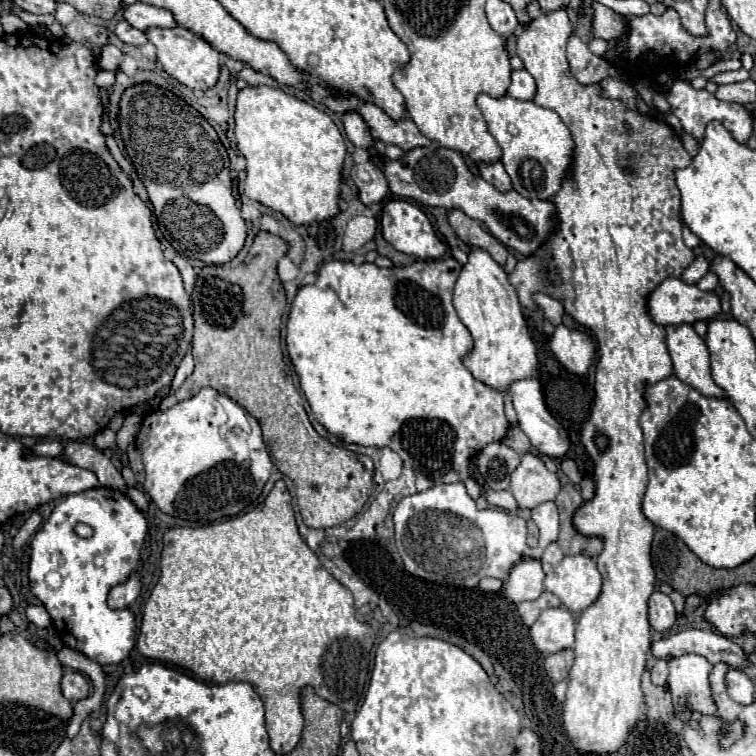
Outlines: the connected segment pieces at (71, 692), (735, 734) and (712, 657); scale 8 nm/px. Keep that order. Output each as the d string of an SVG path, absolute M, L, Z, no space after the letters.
M70 672L62 678L62 694L66 700L80 702L90 694L90 680L82 672Z
M736 720L734 724L730 724L730 730L728 730L728 732L724 732L722 746L726 746L726 748L728 748L728 746L732 746L732 744L742 736L742 728L744 728L744 726L742 726L742 722L738 722L738 720Z
M694 628L682 630L678 634L652 642L650 652L654 658L662 658L662 660L670 660L682 654L694 652L694 654L704 656L710 664L726 662L732 668L746 664L744 650L734 640L714 630L694 630Z

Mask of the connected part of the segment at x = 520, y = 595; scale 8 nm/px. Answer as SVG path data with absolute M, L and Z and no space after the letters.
M526 558L512 568L508 580L504 582L504 594L514 604L536 600L544 590L542 582L544 582L544 570L540 562Z

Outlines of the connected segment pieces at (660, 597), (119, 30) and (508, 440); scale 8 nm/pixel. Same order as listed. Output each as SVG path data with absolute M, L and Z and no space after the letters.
M654 592L648 600L648 616L650 616L650 626L654 630L666 632L676 620L676 610L666 594Z
M126 20L118 22L118 26L116 26L116 30L114 30L114 32L116 32L116 36L118 36L122 42L132 44L132 46L142 46L142 44L146 44L146 42L148 42L146 34L144 34L142 30L138 30L138 28L130 26Z
M512 426L512 428L508 430L508 434L506 434L506 438L504 438L502 442L504 442L506 446L510 446L512 450L520 452L520 454L524 454L524 452L530 450L530 442L528 442L526 434L520 430L520 426Z

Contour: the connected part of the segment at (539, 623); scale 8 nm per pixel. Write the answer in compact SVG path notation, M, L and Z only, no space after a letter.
M548 608L530 628L530 638L538 652L554 654L574 646L574 618L566 608Z

